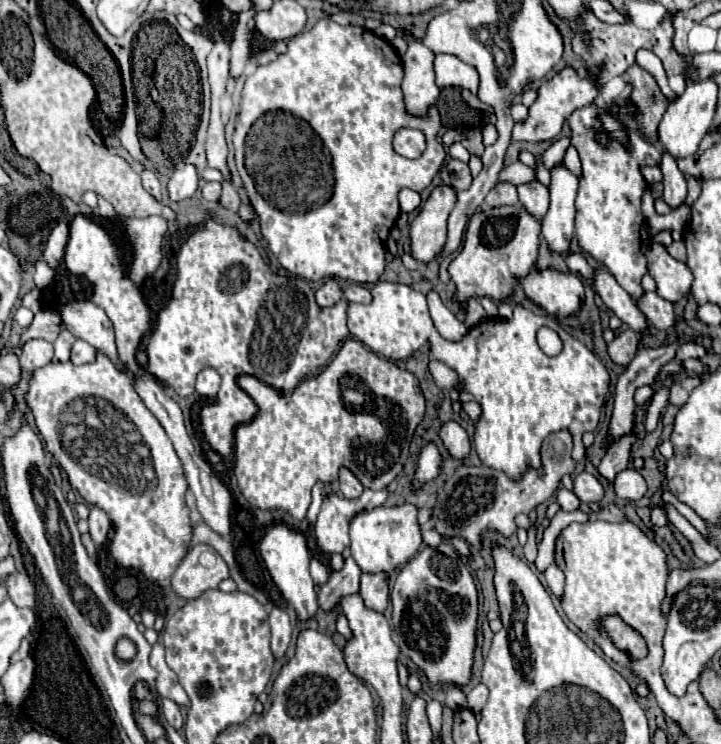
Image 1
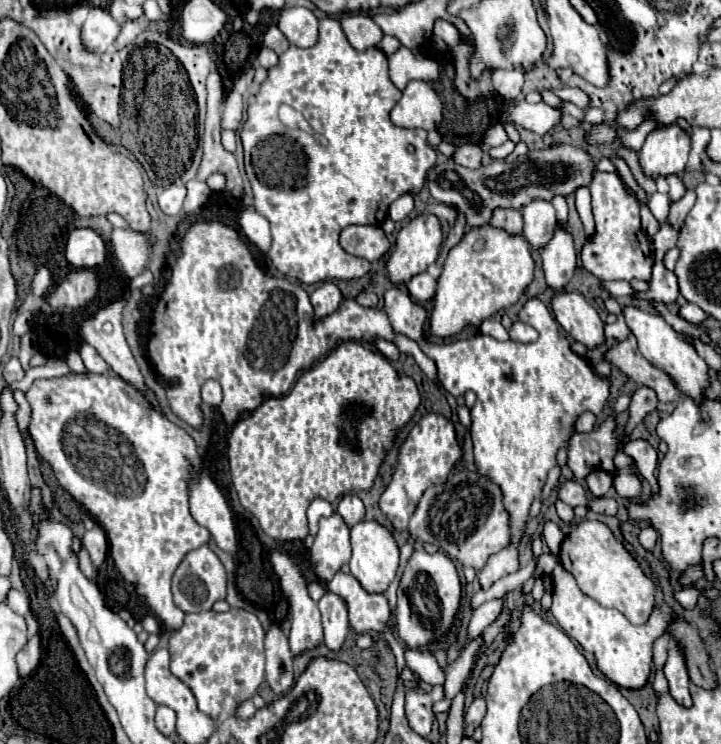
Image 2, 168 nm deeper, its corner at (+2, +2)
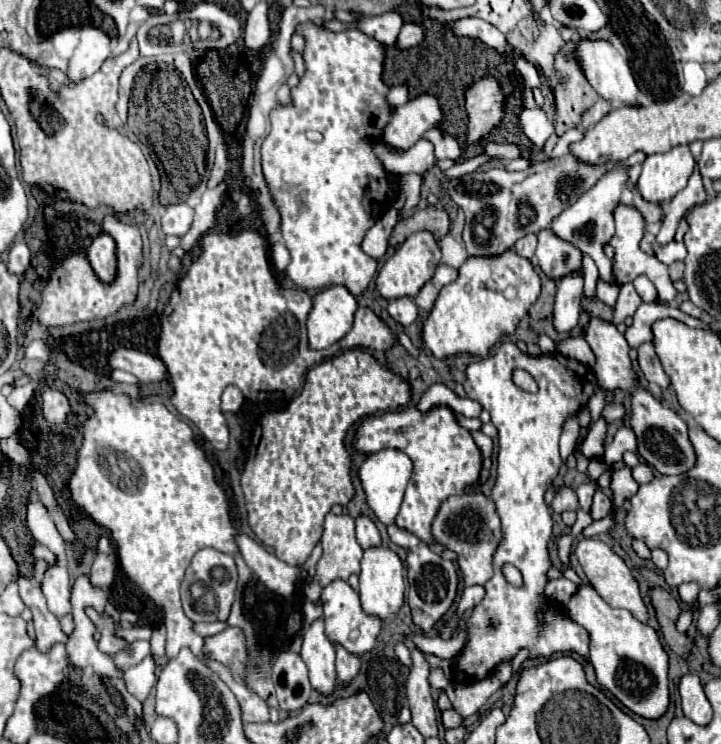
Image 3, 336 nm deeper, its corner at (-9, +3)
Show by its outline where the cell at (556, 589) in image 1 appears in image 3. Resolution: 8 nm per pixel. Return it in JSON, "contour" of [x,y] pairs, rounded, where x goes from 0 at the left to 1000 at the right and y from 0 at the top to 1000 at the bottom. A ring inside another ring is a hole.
{"contour":[[[814,784],[784,810],[784,819],[786,827],[820,853],[820,891],[831,923],[845,929],[853,942],[892,966],[920,964],[928,950],[928,913],[925,878],[920,875],[911,848],[881,835],[872,821],[845,816]]]}

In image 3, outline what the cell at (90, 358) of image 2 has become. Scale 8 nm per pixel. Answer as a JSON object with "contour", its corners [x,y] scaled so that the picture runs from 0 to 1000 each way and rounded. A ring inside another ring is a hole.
{"contour":[[[160,469],[151,480],[151,491],[157,496],[179,499],[184,501],[196,515],[212,515],[223,512],[232,504],[232,493],[221,480],[212,480],[207,474],[196,474],[187,469]]]}

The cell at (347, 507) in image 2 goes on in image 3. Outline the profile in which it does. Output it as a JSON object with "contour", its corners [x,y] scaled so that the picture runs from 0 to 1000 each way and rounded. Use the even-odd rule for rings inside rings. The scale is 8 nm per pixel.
{"contour":[[[501,692],[501,695],[492,698],[492,703],[495,703],[495,730],[503,738],[515,738],[515,735],[528,733],[528,719],[526,719],[520,703],[512,695]]]}

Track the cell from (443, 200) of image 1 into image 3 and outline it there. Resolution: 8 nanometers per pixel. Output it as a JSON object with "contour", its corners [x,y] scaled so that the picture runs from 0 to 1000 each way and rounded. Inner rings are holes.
{"contour":[[[581,310],[573,313],[570,319],[564,319],[564,324],[534,351],[531,362],[526,364],[523,375],[520,375],[520,388],[526,394],[526,399],[542,405],[542,402],[553,402],[553,399],[576,399],[581,394],[581,388],[601,372],[603,359],[612,351],[612,335],[609,327],[598,319],[598,313],[592,310]]]}

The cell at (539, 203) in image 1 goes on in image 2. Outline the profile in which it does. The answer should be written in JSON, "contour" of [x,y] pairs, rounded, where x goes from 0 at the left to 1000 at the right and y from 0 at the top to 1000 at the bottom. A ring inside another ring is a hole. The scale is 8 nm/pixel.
{"contour":[[[741,266],[727,280],[727,317],[735,331],[755,331],[766,320],[766,304],[771,301],[771,282],[760,269]]]}

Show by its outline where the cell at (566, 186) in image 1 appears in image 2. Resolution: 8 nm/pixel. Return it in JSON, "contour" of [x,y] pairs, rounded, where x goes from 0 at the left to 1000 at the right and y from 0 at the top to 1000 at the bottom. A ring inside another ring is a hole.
{"contour":[[[771,298],[768,317],[760,323],[757,331],[752,331],[752,349],[760,384],[779,390],[799,360],[799,336],[788,304]]]}

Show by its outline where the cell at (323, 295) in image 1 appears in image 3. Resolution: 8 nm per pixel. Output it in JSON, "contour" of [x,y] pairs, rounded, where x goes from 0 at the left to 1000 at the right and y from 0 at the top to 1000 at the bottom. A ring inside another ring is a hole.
{"contour":[[[462,383],[434,399],[434,415],[426,426],[429,469],[454,469],[476,456],[495,418],[495,405],[476,383]]]}

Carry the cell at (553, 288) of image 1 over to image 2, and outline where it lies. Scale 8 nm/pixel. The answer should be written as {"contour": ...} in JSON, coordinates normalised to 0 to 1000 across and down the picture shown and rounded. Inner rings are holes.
{"contour":[[[771,392],[766,417],[774,435],[802,460],[824,468],[838,460],[838,433],[804,392]]]}

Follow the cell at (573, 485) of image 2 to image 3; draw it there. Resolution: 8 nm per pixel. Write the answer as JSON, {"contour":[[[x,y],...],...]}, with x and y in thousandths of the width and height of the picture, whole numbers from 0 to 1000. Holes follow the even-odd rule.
{"contour":[[[781,655],[770,665],[770,671],[761,676],[761,684],[764,684],[764,690],[775,690],[775,692],[781,687],[800,687],[800,665],[798,665],[798,660],[789,657],[789,655]]]}

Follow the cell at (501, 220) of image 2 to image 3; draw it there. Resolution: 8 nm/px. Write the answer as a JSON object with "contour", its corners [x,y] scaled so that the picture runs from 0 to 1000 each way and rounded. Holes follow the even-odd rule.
{"contour":[[[731,316],[731,319],[725,319],[725,321],[720,321],[714,327],[714,340],[736,351],[742,345],[742,332],[745,332],[745,319],[742,316]]]}

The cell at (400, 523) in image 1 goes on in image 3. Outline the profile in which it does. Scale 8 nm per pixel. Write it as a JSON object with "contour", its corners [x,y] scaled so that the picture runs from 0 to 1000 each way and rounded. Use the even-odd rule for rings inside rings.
{"contour":[[[509,738],[501,751],[501,770],[498,770],[498,802],[501,816],[509,827],[523,829],[528,835],[540,835],[545,827],[553,824],[562,805],[562,778],[559,778],[559,759],[542,738]]]}

